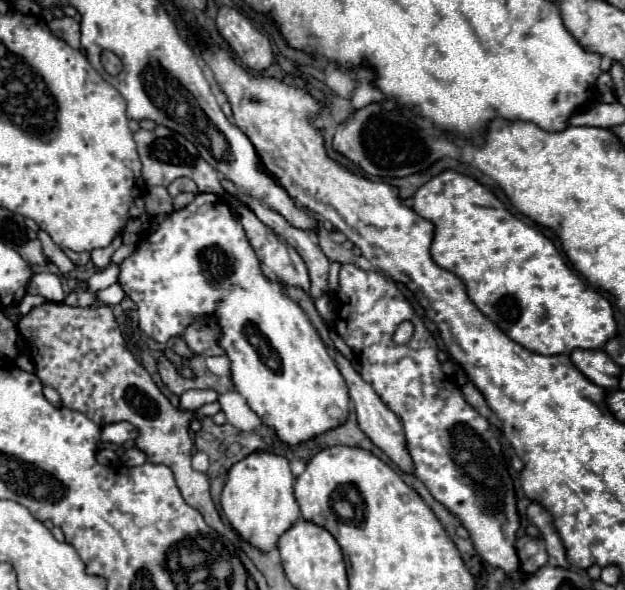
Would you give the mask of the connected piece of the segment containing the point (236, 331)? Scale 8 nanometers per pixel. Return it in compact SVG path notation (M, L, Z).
M199 192L195 196L195 200L191 204L187 204L185 208L181 210L175 210L173 214L169 214L161 224L159 228L155 228L153 232L149 232L147 238L141 238L137 242L137 248L133 250L133 254L129 258L125 258L119 266L119 286L123 288L123 292L135 302L137 306L137 326L141 332L145 332L149 338L153 338L155 342L159 344L167 344L171 340L175 340L177 336L181 336L187 326L191 326L191 322L199 320L199 318L215 318L215 322L219 324L221 328L221 336L219 336L219 346L223 346L225 350L225 356L229 358L231 362L231 380L233 380L233 386L235 390L247 400L247 404L251 406L251 410L263 420L263 424L275 428L279 440L287 442L287 444L299 444L303 440L309 440L317 434L323 434L339 424L345 422L347 414L349 414L349 392L347 392L347 386L345 386L345 380L341 376L341 372L337 370L333 358L327 354L327 348L325 344L321 342L315 326L309 322L309 318L305 316L305 312L299 308L299 304L295 300L291 300L289 296L285 296L281 284L277 280L269 280L263 272L261 272L261 262L243 230L243 226L239 224L239 220L235 218L231 206L217 194L207 194L207 192Z

